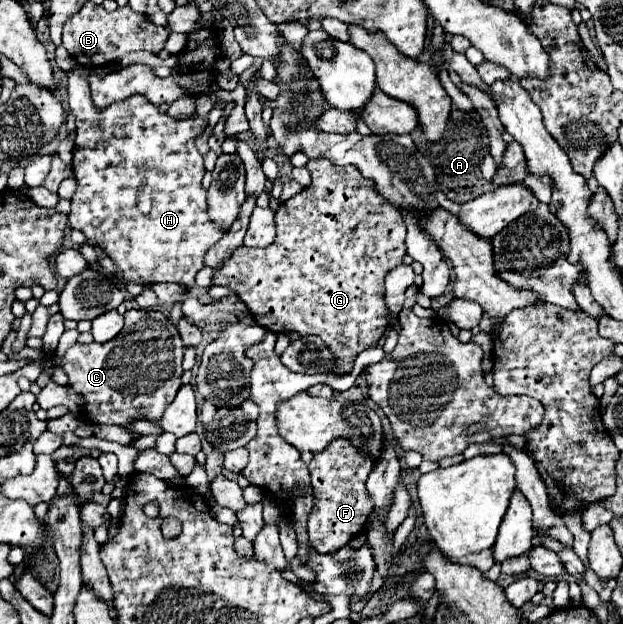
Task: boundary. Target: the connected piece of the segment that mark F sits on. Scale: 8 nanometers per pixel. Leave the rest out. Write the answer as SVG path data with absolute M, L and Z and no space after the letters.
M348 439L332 441L322 453L316 453L308 465L314 487L314 511L308 517L310 545L318 553L338 551L352 535L364 531L366 517L372 509L372 501L366 493L366 479L372 471L372 459L364 457Z

